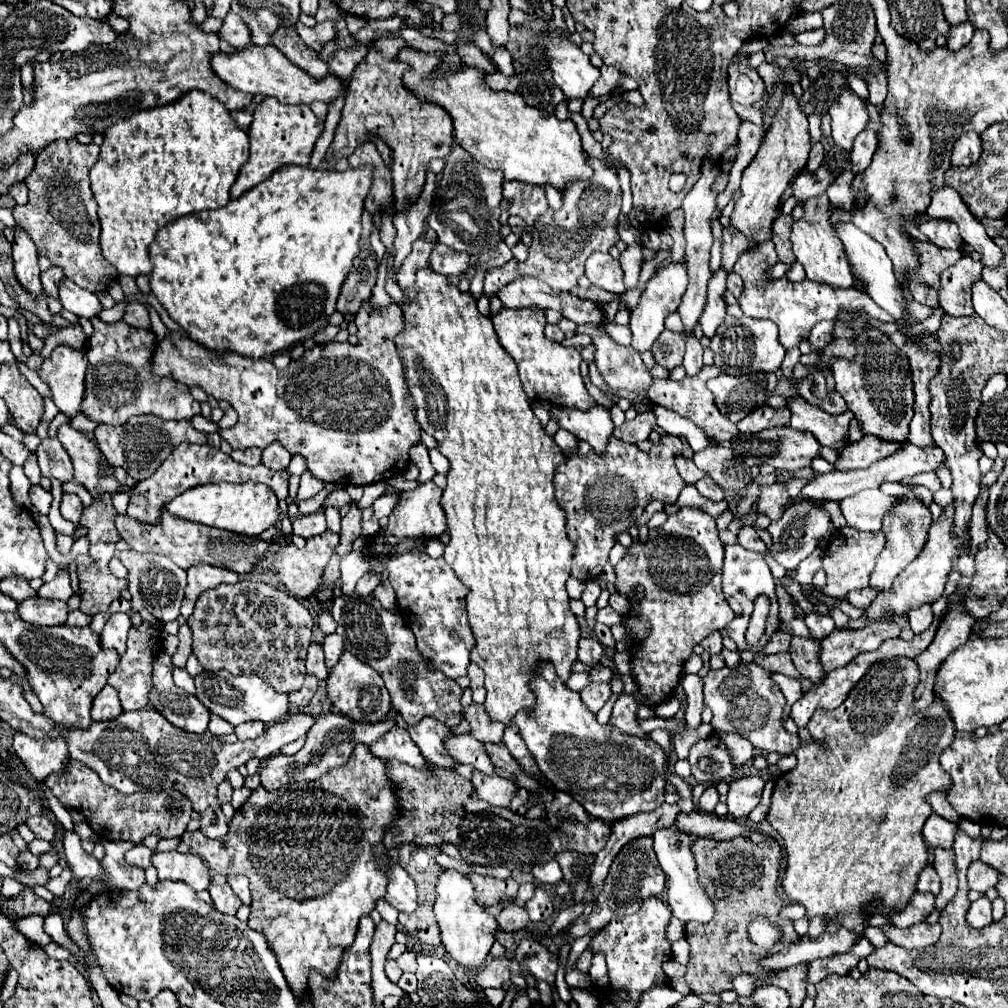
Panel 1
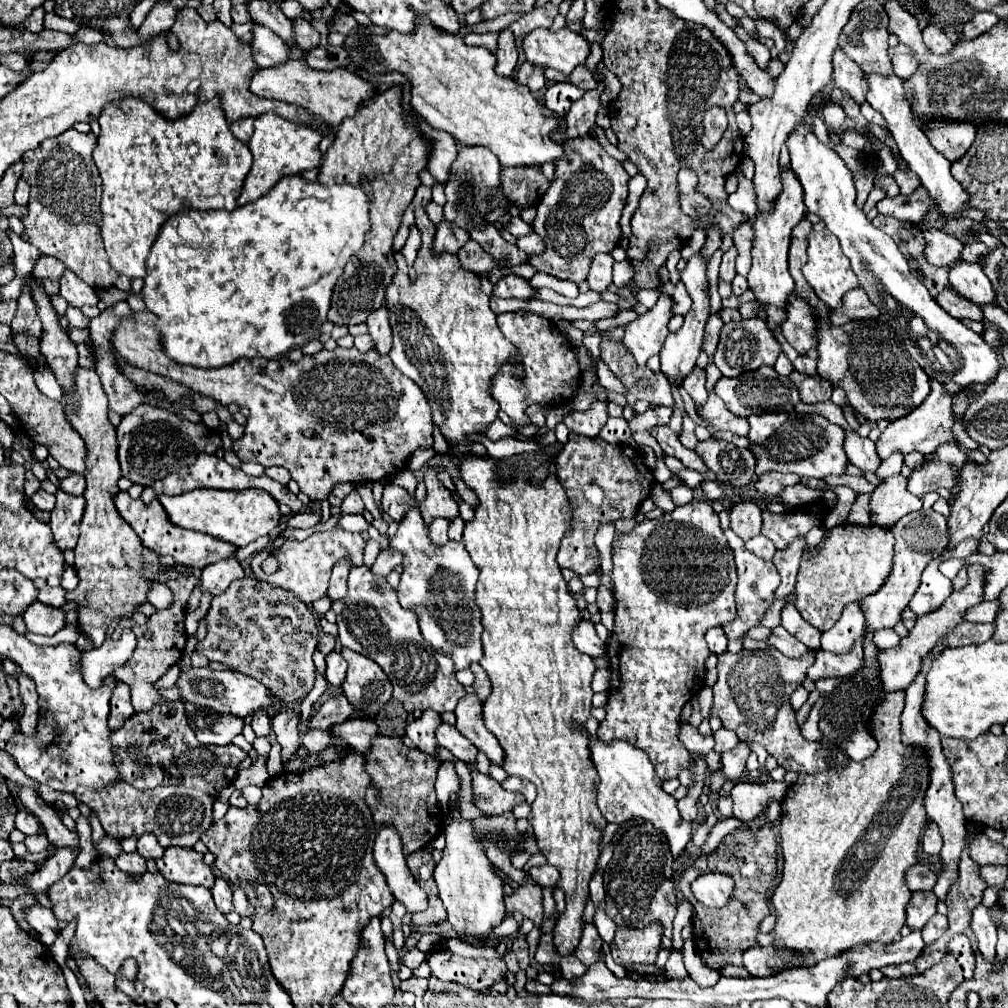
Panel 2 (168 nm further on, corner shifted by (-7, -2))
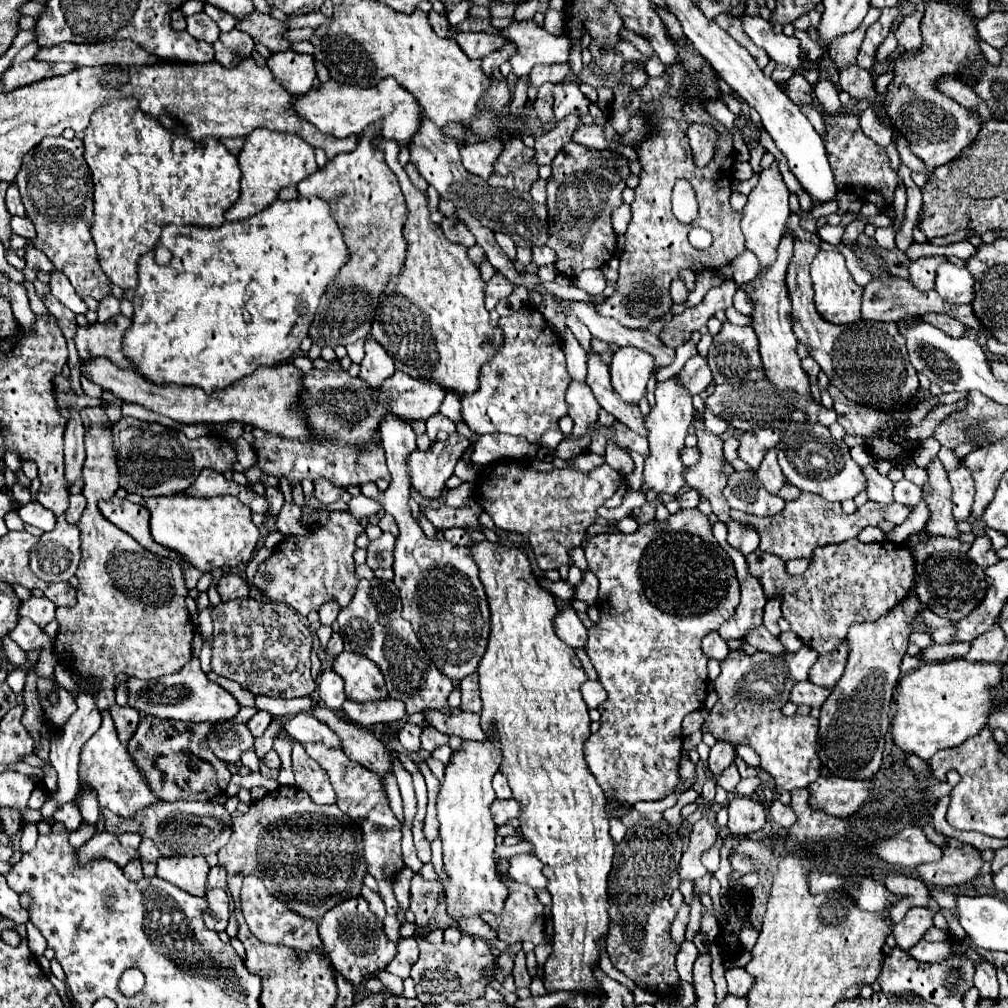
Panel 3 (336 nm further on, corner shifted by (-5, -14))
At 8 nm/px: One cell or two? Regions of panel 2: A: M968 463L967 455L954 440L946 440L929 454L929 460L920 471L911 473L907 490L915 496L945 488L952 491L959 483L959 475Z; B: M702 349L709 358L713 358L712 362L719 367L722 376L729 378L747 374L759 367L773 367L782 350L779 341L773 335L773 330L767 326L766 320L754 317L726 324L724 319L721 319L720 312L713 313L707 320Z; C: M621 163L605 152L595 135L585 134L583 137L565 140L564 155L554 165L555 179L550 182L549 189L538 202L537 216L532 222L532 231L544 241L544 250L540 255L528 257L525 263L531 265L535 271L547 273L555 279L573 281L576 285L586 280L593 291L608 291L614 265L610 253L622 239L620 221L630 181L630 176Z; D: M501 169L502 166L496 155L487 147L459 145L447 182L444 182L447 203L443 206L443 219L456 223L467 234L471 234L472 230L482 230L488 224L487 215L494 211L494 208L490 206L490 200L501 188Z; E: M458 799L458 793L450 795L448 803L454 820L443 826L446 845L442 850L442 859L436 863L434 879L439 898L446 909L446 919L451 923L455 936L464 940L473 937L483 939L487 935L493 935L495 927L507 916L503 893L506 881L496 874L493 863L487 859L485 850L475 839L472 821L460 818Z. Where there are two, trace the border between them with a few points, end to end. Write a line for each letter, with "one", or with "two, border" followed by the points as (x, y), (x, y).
A: one
B: two, border (725, 323), (720, 330), (719, 338), (712, 354), (713, 357)
C: two, border (609, 253), (598, 253), (592, 259), (586, 279)
D: one
E: one

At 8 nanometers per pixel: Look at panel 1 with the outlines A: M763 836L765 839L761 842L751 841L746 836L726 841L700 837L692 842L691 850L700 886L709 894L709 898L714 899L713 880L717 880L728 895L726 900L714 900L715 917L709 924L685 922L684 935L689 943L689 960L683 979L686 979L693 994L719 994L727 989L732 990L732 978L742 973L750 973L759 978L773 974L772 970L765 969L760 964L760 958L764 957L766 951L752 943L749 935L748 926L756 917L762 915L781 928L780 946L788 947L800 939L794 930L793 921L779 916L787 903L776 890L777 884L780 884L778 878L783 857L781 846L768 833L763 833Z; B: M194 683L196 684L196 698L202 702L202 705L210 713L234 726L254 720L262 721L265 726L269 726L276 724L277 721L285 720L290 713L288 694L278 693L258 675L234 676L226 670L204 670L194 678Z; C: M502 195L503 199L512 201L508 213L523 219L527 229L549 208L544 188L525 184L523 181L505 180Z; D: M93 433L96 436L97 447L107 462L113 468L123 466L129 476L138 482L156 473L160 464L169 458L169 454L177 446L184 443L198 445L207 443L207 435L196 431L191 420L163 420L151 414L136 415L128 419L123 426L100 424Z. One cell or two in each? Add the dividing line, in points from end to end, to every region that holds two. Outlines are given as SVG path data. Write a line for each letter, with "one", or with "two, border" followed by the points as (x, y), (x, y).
A: one
B: one
C: one
D: one

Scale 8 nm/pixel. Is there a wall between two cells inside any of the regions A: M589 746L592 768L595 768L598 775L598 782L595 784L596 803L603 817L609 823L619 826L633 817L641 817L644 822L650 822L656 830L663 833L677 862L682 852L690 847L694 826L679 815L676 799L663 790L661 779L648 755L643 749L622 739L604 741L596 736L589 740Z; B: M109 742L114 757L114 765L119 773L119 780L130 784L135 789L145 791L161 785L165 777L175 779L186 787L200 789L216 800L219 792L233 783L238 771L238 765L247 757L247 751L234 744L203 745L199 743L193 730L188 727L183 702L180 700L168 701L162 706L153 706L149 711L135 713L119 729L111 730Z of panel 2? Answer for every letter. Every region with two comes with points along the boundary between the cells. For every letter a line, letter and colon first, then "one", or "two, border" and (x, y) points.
A: one
B: one

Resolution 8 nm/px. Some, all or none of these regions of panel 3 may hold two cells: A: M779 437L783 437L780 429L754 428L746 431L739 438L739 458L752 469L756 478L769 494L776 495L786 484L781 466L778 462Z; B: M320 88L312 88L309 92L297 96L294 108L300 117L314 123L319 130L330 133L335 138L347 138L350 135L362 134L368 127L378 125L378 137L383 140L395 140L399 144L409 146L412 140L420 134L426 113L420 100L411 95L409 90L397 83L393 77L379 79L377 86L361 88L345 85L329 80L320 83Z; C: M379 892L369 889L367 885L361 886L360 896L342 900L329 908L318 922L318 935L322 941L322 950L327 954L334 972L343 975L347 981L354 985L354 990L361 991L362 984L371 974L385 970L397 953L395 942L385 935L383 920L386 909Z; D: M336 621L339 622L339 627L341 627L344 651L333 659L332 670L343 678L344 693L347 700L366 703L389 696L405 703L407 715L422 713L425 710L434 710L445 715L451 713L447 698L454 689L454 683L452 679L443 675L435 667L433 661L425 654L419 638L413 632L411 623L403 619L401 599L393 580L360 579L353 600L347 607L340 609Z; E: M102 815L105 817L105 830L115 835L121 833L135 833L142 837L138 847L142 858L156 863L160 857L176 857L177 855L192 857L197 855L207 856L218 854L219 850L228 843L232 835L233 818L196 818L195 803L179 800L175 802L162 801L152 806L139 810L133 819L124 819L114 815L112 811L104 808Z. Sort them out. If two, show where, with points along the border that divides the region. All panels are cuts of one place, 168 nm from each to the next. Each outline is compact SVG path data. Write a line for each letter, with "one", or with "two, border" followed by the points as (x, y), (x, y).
A: two, border (777, 446), (771, 447), (764, 454), (755, 473)
B: one
C: two, border (360, 896), (366, 900), (368, 906), (381, 922)
D: two, border (344, 650), (352, 650), (364, 654), (380, 668), (388, 695)
E: two, border (142, 838), (150, 838), (162, 855)

